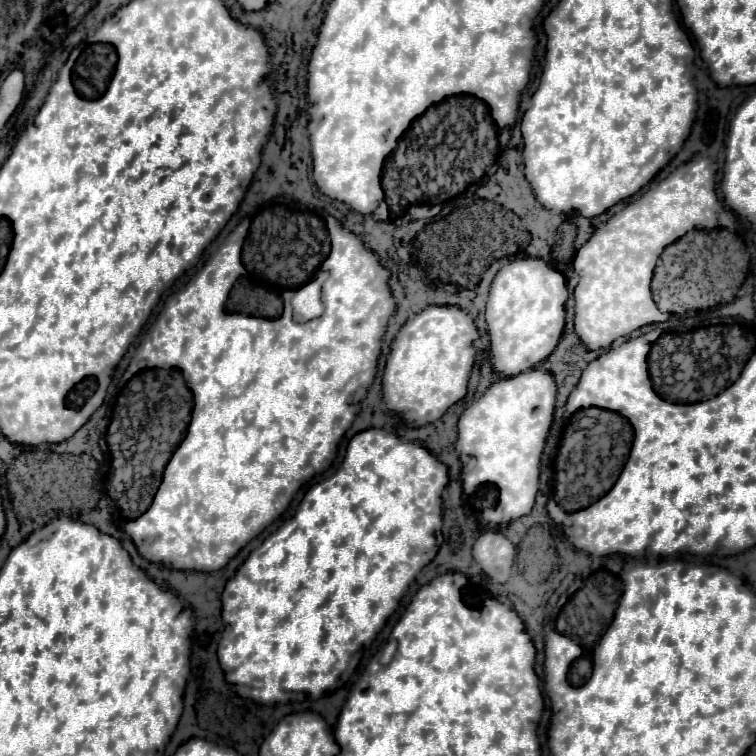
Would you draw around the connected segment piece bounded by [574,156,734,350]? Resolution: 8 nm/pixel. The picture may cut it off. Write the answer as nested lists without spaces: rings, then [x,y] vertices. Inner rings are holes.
[[[698,156],[678,166],[638,200],[630,202],[608,222],[598,226],[574,258],[574,270],[580,274],[580,282],[574,290],[574,324],[576,334],[582,338],[586,348],[608,348],[616,338],[622,338],[640,326],[666,322],[670,314],[656,306],[650,290],[650,280],[662,250],[682,238],[688,230],[712,230],[718,226],[732,228],[734,216],[718,200],[716,170],[712,160],[706,156]]]

